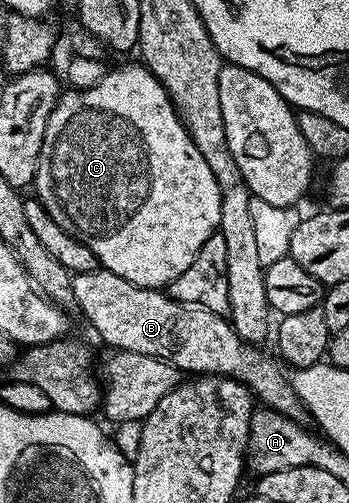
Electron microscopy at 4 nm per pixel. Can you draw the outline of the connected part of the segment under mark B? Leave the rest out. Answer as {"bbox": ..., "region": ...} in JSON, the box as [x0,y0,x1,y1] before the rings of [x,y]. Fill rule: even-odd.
{"bbox":[71,266,308,422],"region":[[[102,266],[96,272],[72,275],[71,289],[78,311],[83,311],[84,318],[91,323],[92,330],[108,344],[108,349],[161,358],[183,374],[229,376],[233,380],[240,380],[262,407],[271,408],[277,414],[290,420],[303,422],[308,419],[307,407],[291,385],[290,375],[286,371],[283,373],[284,365],[274,355],[266,356],[262,352],[264,350],[262,347],[248,346],[240,340],[235,335],[235,327],[231,325],[226,315],[196,304],[183,304],[158,288],[142,288],[121,278],[121,274],[113,274]]]}

